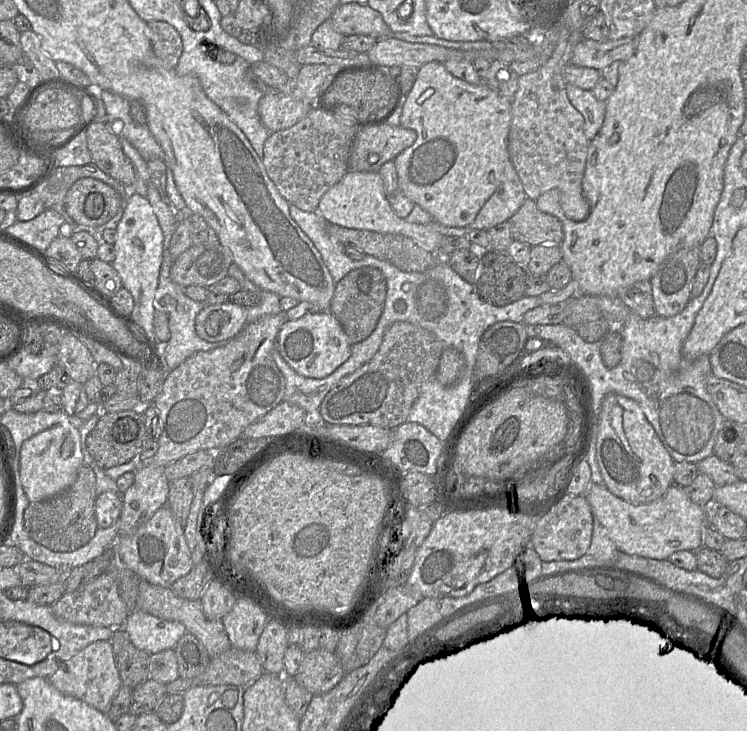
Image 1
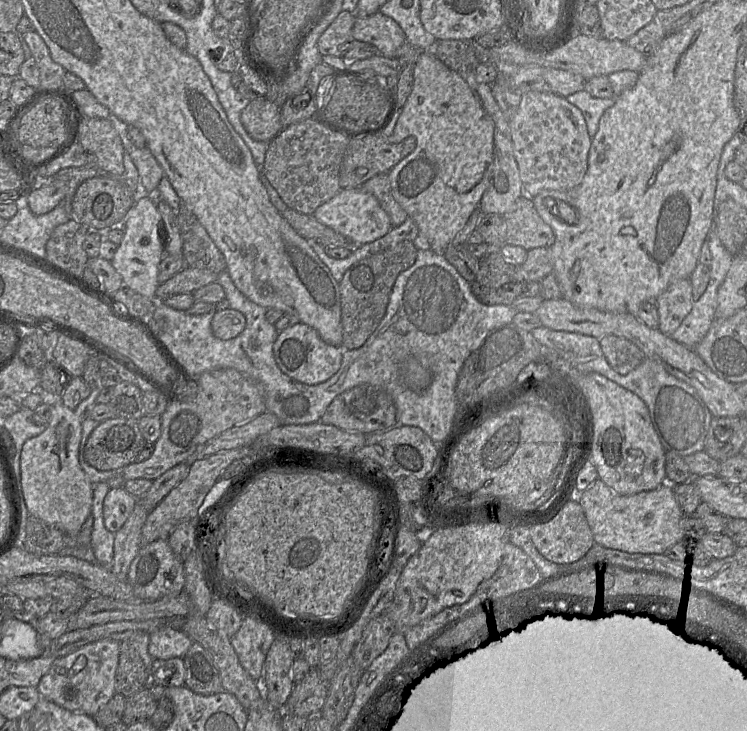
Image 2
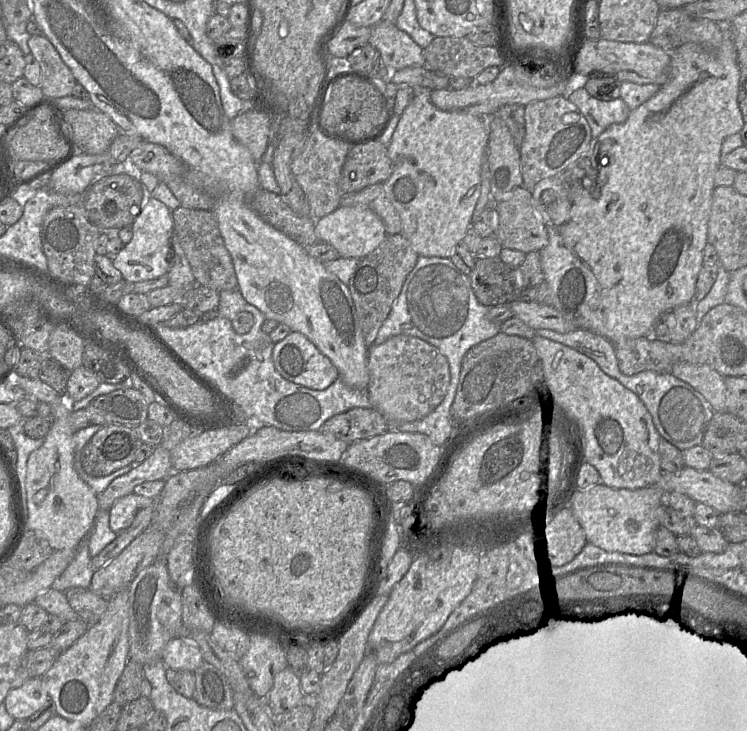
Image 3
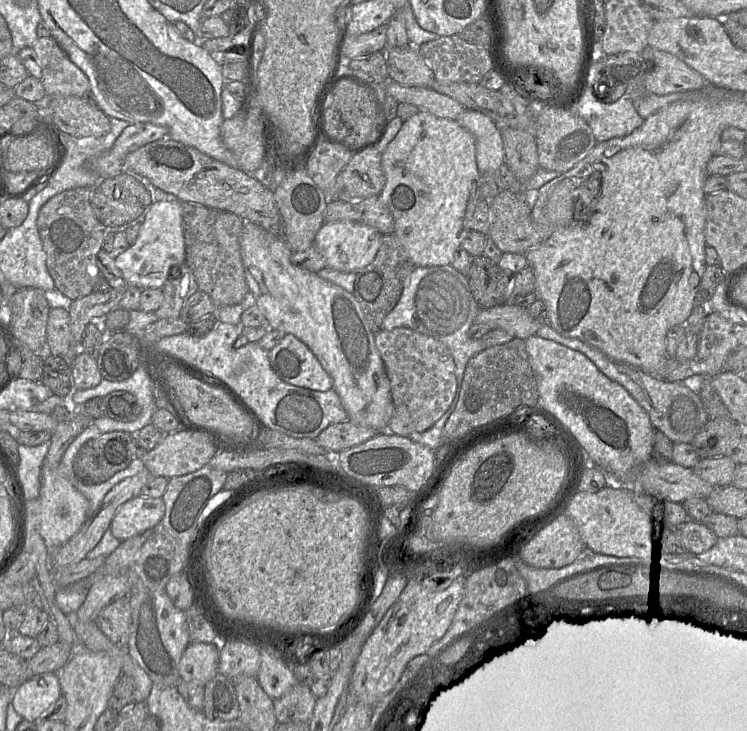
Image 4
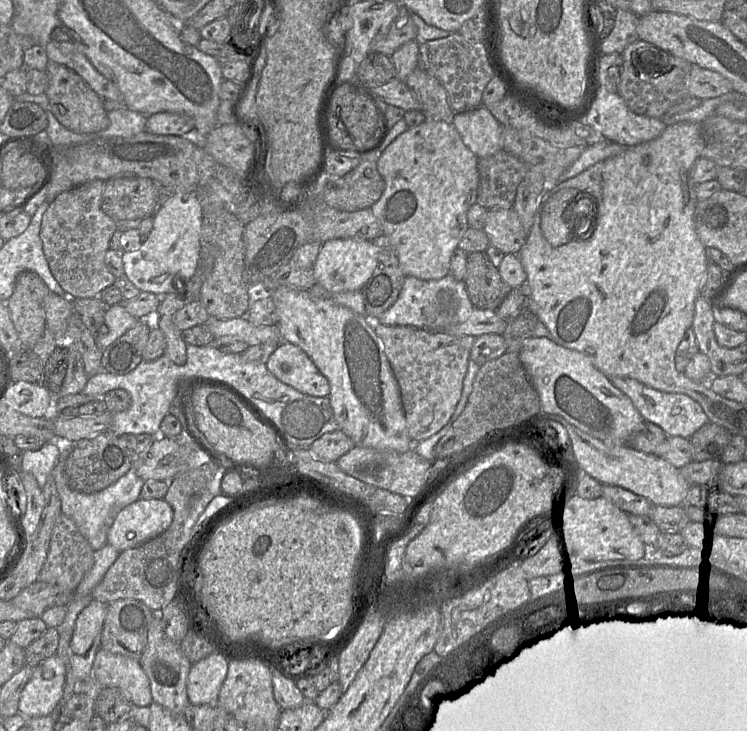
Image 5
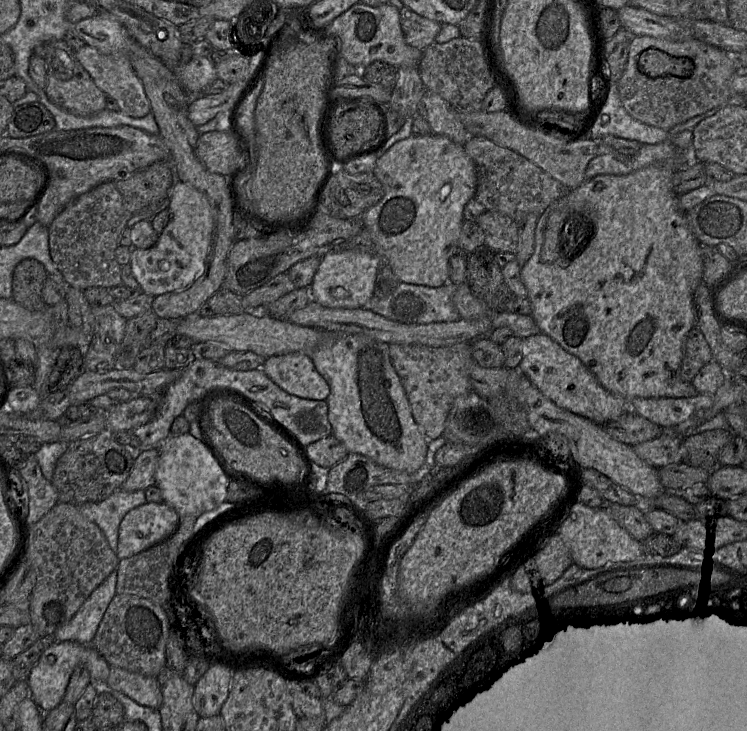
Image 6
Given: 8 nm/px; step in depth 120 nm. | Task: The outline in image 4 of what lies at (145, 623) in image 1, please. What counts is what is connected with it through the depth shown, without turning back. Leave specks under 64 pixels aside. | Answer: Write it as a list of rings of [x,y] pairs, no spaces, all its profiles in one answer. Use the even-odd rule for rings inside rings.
[[[189,643],[180,659],[180,679],[204,686],[218,674],[219,649],[213,643]]]

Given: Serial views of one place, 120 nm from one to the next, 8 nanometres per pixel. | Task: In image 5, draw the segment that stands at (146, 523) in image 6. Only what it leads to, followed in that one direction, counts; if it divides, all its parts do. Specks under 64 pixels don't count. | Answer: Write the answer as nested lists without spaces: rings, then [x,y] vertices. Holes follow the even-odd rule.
[[[139,499],[123,508],[109,529],[107,543],[119,553],[135,548],[166,531],[173,510],[164,499]]]

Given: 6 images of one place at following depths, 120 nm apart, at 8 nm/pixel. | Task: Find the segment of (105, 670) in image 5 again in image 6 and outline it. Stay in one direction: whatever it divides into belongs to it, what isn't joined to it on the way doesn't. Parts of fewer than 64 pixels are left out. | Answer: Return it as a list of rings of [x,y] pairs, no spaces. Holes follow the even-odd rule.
[[[110,666],[105,687],[124,693],[142,706],[159,710],[163,696],[156,677]]]

